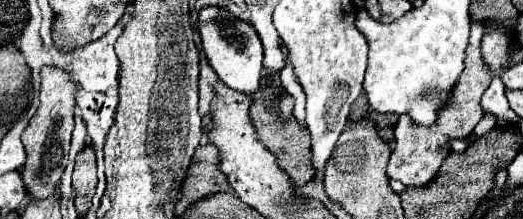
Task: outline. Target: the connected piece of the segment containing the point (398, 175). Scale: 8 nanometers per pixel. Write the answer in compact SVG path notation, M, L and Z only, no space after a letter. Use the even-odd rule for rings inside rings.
M471 24L471 38L465 52L465 70L461 72L455 88L451 90L451 98L447 104L437 112L437 120L433 126L417 126L411 118L399 116L399 122L395 126L395 150L391 152L391 160L387 166L387 176L391 180L399 180L405 186L423 186L435 178L435 172L439 172L445 156L447 156L447 144L455 138L467 138L471 130L483 117L481 109L481 97L483 92L491 84L491 70L483 64L481 56L481 24Z

